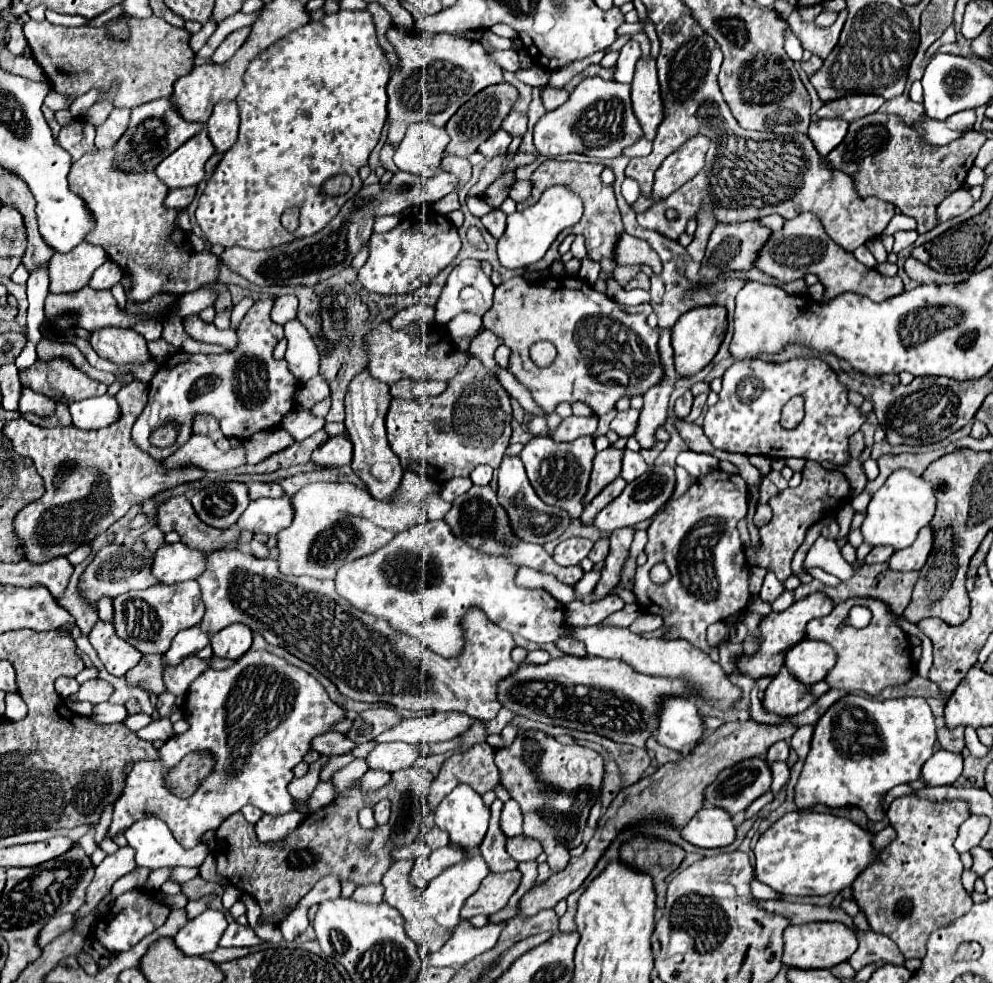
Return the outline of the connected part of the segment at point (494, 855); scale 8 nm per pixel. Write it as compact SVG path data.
M497 799L491 805L491 819L489 819L489 831L481 843L481 857L489 863L489 871L491 873L505 873L505 871L513 871L517 869L517 861L513 861L509 857L509 853L505 851L505 841L507 837L503 835L503 831L499 829L499 817L501 817L501 809L503 803Z

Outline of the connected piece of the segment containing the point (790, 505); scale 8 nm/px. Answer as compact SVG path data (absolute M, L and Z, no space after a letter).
M807 461L803 471L803 481L795 489L785 489L779 495L775 495L769 505L773 509L773 519L759 529L761 533L761 547L749 547L747 559L753 565L771 569L779 579L787 579L791 575L791 559L795 551L801 547L805 531L829 509L839 509L841 503L851 499L851 489L847 479L839 471L827 471L817 461Z

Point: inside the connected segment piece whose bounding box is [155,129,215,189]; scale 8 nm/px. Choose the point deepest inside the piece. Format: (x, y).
(184, 167)

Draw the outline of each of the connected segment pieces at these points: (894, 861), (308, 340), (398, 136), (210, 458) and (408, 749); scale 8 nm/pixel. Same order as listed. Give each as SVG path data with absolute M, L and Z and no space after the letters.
M917 795L897 797L887 809L887 819L891 827L897 831L897 837L881 851L881 859L869 865L855 881L853 881L853 899L857 901L859 909L865 913L867 923L873 931L887 935L893 939L903 953L905 959L921 959L925 955L925 943L935 927L945 927L953 919L965 915L973 905L971 897L965 893L961 885L963 863L959 859L953 841L957 837L959 825L971 815L969 805L961 799L949 803L933 803L929 799L921 799Z
M293 319L284 325L284 336L289 343L287 347L287 363L289 371L301 381L307 383L311 377L319 373L319 351L313 343L313 337L309 335L307 327L303 327L301 321Z
M389 27L387 39L395 47L397 55L401 57L399 71L391 77L387 85L387 97L389 97L387 141L393 147L401 143L405 129L411 123L429 119L433 125L445 127L445 123L455 115L455 111L465 101L469 101L475 93L479 93L489 85L503 83L501 67L497 67L497 63L489 59L489 53L483 49L479 41L467 41L467 39L453 37L449 33L439 33L429 45L425 45L415 37L415 33L405 33L397 27Z
M193 433L185 445L181 445L171 457L163 461L167 469L195 465L205 471L227 471L245 463L247 459L243 445L231 447L227 453L223 453L215 447L215 443L207 435L197 435L197 433Z
M381 743L381 745L375 745L375 749L365 757L365 761L369 769L395 773L399 769L411 767L417 757L419 757L419 745Z

